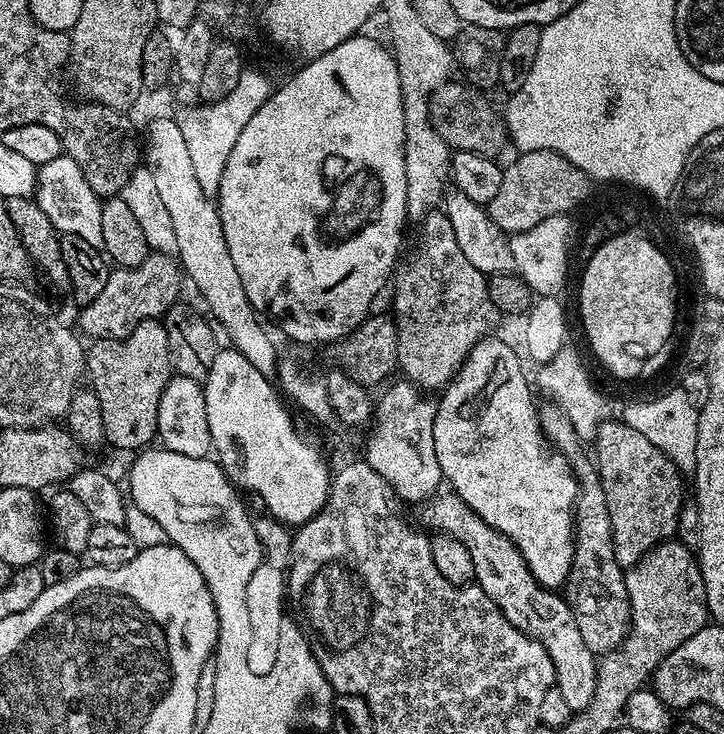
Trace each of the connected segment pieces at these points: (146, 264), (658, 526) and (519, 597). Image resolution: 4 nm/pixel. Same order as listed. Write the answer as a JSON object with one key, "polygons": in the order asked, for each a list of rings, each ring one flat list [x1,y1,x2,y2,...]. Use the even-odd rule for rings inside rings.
{"polygons":[[[150,254,136,268,116,268,109,271,106,286,94,302,83,305,79,331,97,340,121,340,138,322,163,317,172,300,173,292,182,287,182,272,177,261,168,254]],[[606,418,600,423,596,431,594,447,596,447,594,467,600,474,600,485,606,494,606,510,610,510,614,558,618,558,620,567,627,570,637,564,650,549,676,536,680,509,686,503,685,477,676,469,674,462,670,462,670,458,666,458,666,454,662,454,662,450,654,446,654,442,646,439,646,434,634,430,620,418,616,420]],[[444,490,430,496,418,509,425,529,432,528,433,533,450,534,450,538,458,538,458,542,470,550,470,558,474,558,476,567,475,583,495,602,498,610,506,614,514,627,537,640,546,654,550,654,550,662,554,662,556,667,554,686,562,692,563,701,569,706,570,712,575,714,590,706,596,689,598,660,586,642,582,642,582,633,574,622,574,613,567,599,559,591,543,588,510,538,482,522,482,518,478,518,478,514,474,514,474,510,470,510,470,506,466,506,466,502,462,502,462,498,458,498,455,492]]]}

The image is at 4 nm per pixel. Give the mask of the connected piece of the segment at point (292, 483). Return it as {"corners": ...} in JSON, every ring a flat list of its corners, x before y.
{"corners":[[225,347,217,351,212,369,202,381,206,398,206,422,210,422,214,459,237,489,260,496,273,521,289,526,302,525,320,513,320,507,326,502,330,468,328,472,328,464,324,461,319,446,311,444,296,429,291,414,280,401,281,393,273,381,256,370,236,348]]}

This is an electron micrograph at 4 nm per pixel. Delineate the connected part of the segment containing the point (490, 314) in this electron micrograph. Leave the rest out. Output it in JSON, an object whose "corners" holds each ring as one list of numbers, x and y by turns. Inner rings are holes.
{"corners":[[433,210,419,221,418,228,420,245,417,246,412,261,405,266,404,273,395,277,396,289,392,292,391,311,399,317,396,333,400,345,396,351,396,362,399,371,404,371,403,379,407,383,415,384,421,390,440,390,455,378,456,371,462,367,470,350,491,333,488,331,502,320,502,314,496,309,494,302,490,302,488,277,474,270,466,254,462,254,458,247,458,238,454,238,454,226,450,226,450,218,443,211]]}

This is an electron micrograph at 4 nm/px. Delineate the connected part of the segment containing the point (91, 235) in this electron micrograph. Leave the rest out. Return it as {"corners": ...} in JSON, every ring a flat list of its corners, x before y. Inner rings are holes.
{"corners":[[60,155,54,158,54,162,46,162,39,165,36,177,36,191,34,193,36,204,50,218,50,222,61,234,74,234,84,241,90,242,90,246,103,249,102,242,102,203,101,197,90,190,90,182,82,174,78,162,74,158]]}

